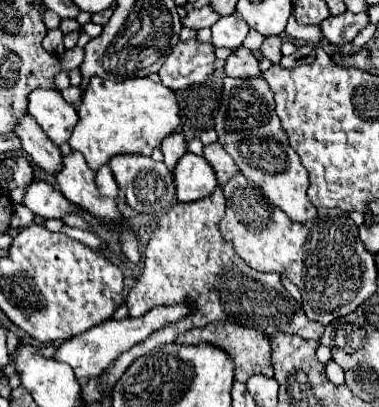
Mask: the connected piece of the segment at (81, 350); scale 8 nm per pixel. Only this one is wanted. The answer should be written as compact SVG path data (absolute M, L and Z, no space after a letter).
M170 305L170 307L156 307L156 309L150 309L146 315L138 317L138 319L122 319L122 321L116 321L116 319L108 319L104 323L98 323L96 327L76 335L76 339L68 339L64 341L62 345L56 347L54 351L54 357L58 361L64 361L68 363L72 369L74 369L74 375L76 379L90 379L90 377L98 377L122 351L130 349L132 345L144 341L148 335L152 335L156 329L168 325L168 323L174 323L178 319L182 319L184 315L188 313L188 307L186 305Z

